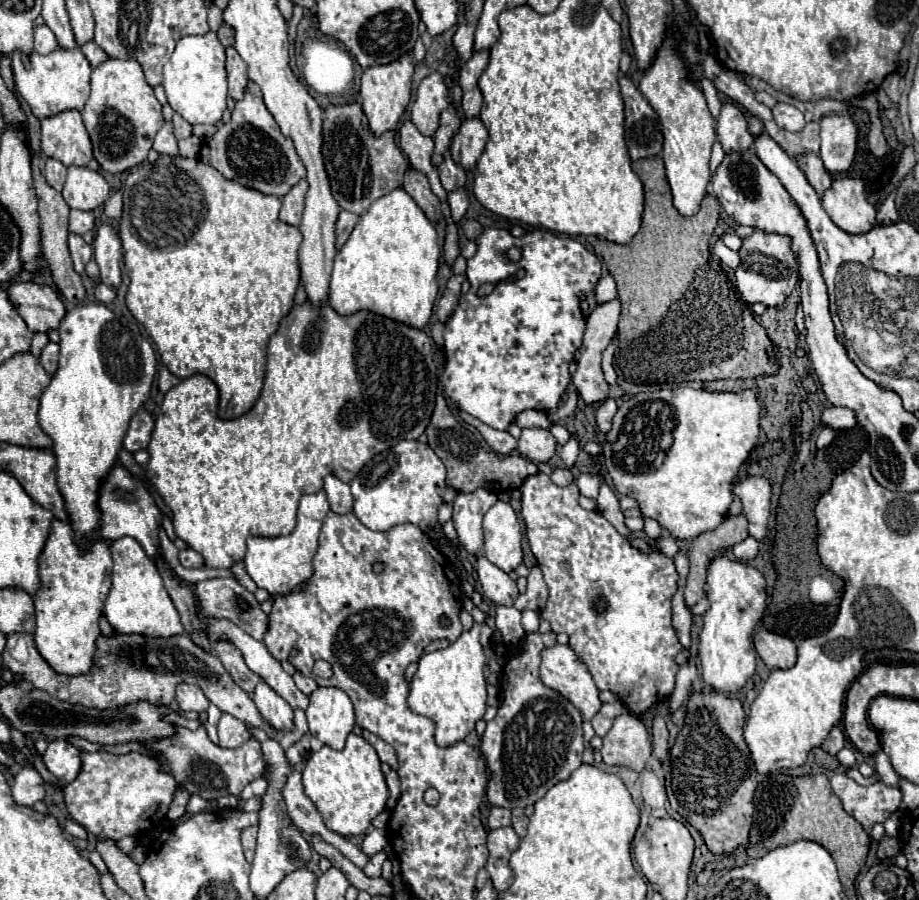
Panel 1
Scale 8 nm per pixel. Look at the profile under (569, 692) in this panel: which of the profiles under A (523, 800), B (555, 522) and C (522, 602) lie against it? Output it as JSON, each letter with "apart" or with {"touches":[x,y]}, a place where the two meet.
{"A":{"touches":[553,688]},"B":{"touches":[585,666]},"C":"apart"}

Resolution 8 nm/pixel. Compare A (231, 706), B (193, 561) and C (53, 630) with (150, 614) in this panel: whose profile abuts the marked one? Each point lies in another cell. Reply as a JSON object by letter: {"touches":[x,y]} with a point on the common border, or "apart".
{"A":{"touches":[147,635]},"B":"apart","C":{"touches":[110,577]}}

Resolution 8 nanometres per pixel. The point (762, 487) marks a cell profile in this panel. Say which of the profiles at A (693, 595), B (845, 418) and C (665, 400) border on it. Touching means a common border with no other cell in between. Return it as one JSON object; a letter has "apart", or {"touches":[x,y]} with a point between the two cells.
{"A":{"touches":[746,523]},"B":"apart","C":{"touches":[732,487]}}

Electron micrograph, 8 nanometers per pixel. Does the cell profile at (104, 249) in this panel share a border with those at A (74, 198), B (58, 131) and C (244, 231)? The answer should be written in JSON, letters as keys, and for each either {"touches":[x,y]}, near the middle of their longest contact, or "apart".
{"A":"apart","B":"apart","C":{"touches":[121,248]}}

